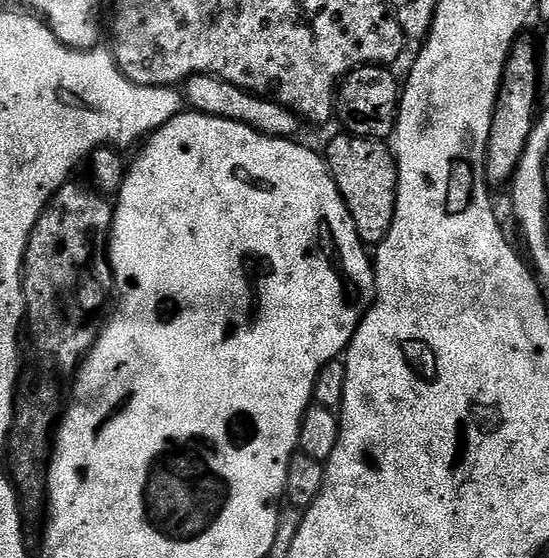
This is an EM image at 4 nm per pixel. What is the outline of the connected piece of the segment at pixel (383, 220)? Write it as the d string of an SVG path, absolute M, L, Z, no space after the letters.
M340 134L323 148L329 173L339 186L339 194L355 222L361 243L376 246L387 238L395 218L397 201L397 160L392 147L384 140L371 140L368 136Z

